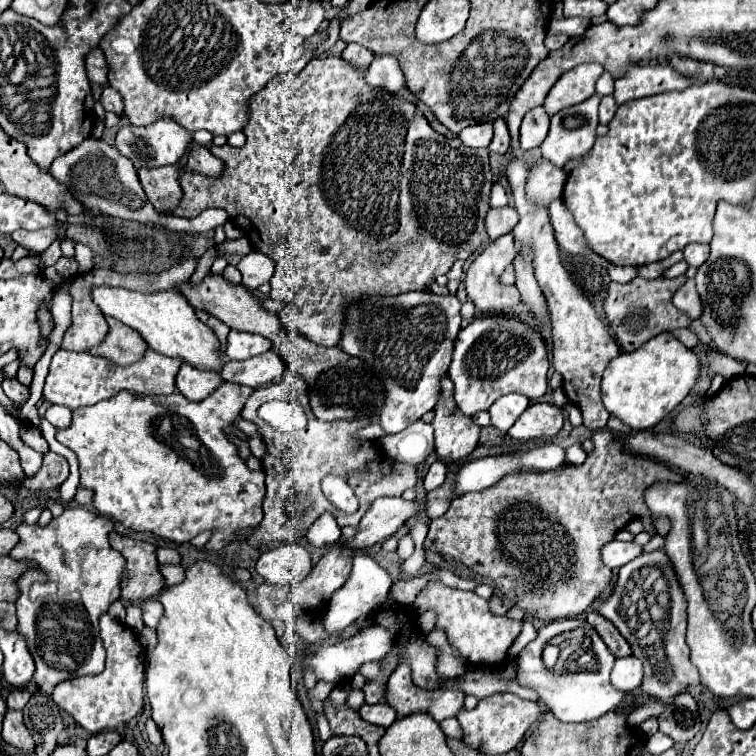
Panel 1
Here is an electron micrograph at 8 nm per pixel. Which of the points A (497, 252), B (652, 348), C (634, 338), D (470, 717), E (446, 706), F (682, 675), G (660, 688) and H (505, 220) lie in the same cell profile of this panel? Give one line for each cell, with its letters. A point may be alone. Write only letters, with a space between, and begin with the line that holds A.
A
B
C
D
E
F G
H

